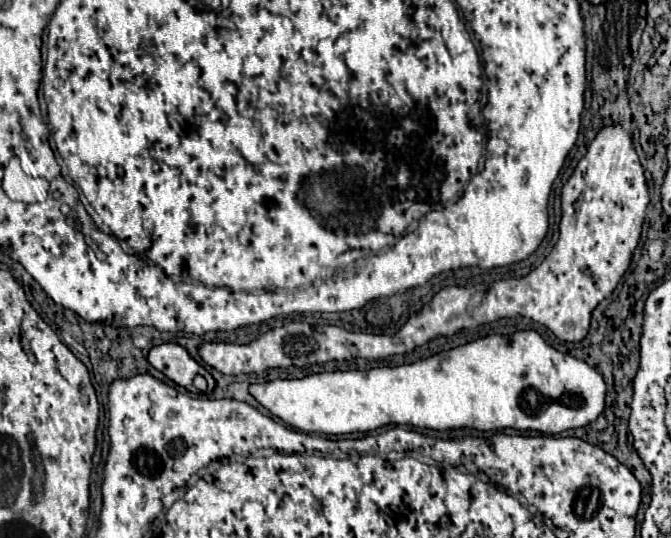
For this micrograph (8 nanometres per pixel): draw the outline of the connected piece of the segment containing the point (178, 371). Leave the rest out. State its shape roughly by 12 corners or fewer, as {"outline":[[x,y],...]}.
{"outline":[[179,344],[151,348],[149,362],[189,392],[195,376],[215,384]]}

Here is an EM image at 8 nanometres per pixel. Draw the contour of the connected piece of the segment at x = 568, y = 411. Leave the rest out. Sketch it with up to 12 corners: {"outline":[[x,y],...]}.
{"outline":[[537,332],[253,384],[299,432],[561,434],[605,382]]}

